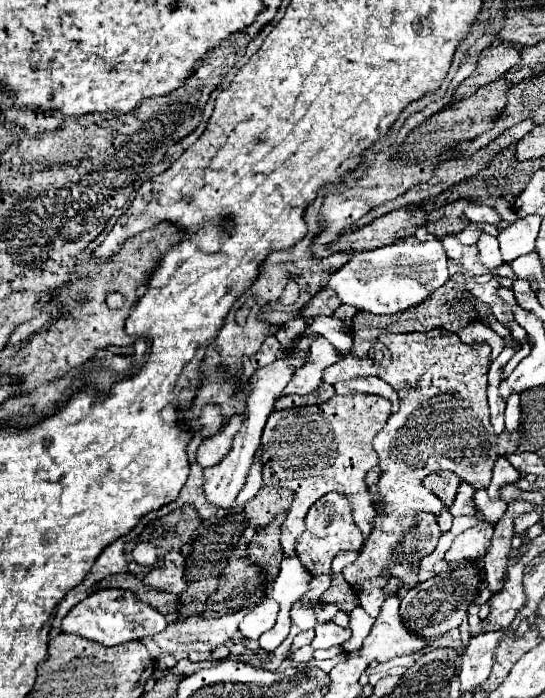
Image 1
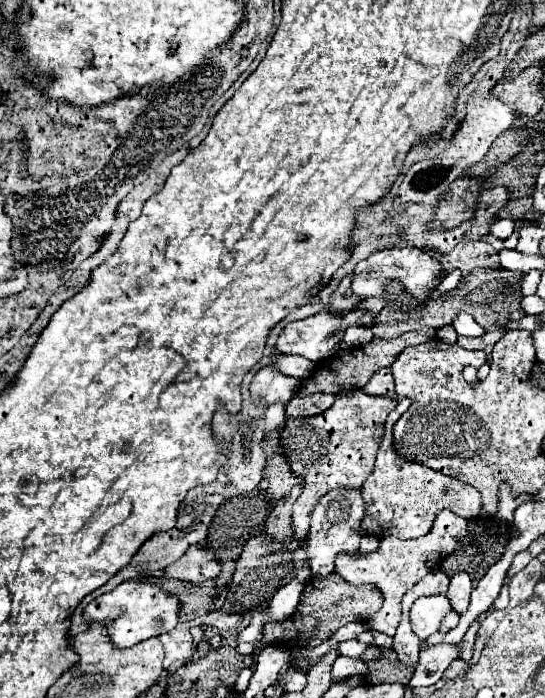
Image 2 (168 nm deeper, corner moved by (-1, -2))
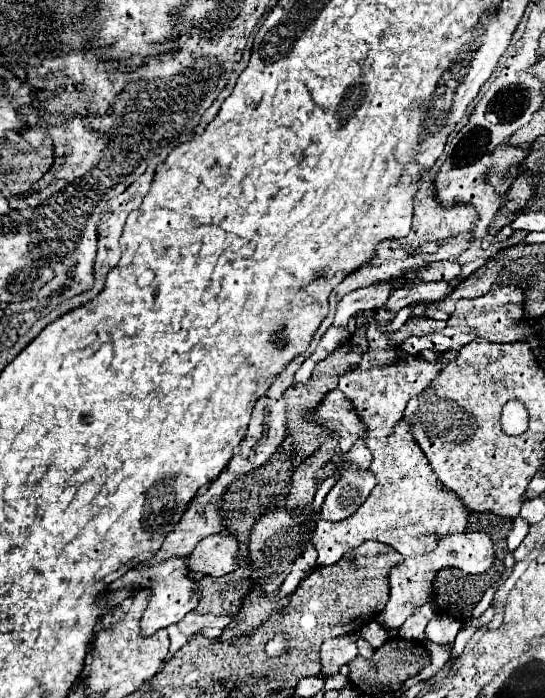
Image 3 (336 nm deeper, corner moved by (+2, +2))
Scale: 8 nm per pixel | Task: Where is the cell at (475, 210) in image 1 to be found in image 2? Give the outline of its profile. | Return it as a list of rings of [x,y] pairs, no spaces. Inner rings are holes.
[[[498,219],[492,225],[492,235],[500,237],[500,239],[508,239],[514,233],[514,229],[516,229],[514,221],[510,221],[510,219]]]

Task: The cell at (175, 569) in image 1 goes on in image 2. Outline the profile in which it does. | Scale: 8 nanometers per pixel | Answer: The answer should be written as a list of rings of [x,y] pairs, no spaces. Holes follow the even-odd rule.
[[[190,545],[190,549],[174,561],[172,565],[166,567],[166,577],[182,579],[182,581],[206,581],[206,579],[216,579],[220,573],[222,565],[216,559],[216,555],[200,545]]]

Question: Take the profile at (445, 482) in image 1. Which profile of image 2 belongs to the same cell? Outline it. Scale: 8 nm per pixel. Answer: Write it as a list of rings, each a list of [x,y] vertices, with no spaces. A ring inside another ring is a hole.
[[[400,397],[398,401],[400,403],[398,403],[396,411],[392,411],[386,419],[386,427],[384,427],[384,435],[382,435],[382,443],[378,449],[374,471],[362,485],[366,513],[360,523],[360,535],[372,535],[372,537],[392,535],[398,539],[418,539],[432,531],[436,513],[442,509],[450,509],[452,513],[456,513],[464,519],[474,519],[480,511],[480,493],[474,487],[462,485],[460,481],[440,475],[440,473],[432,471],[430,467],[416,465],[414,461],[408,461],[396,453],[392,427],[400,419],[400,415],[410,407],[408,397]],[[406,507],[408,507],[410,515],[406,515]]]

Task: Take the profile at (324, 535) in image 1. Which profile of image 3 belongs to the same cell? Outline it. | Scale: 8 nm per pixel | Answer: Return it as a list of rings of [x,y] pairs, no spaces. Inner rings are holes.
[[[349,467],[333,485],[333,489],[327,493],[319,513],[321,519],[343,521],[345,517],[353,515],[365,503],[373,487],[375,487],[375,477],[369,471],[359,471],[355,467]]]

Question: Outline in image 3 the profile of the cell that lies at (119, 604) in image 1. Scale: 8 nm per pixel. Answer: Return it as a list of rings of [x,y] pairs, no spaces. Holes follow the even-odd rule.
[[[173,557],[167,559],[155,567],[147,567],[145,573],[133,581],[137,591],[149,591],[149,601],[147,601],[147,609],[143,611],[143,617],[139,619],[139,627],[141,627],[141,635],[153,635],[157,629],[169,627],[177,621],[181,621],[189,611],[193,611],[197,607],[197,587],[189,577],[189,569],[185,565],[185,557]]]

